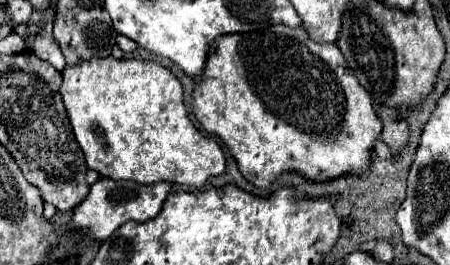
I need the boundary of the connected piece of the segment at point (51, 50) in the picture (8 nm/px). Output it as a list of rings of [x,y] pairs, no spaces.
[[[47,22],[44,26],[43,38],[37,38],[37,42],[35,42],[35,46],[33,46],[33,52],[35,52],[39,58],[43,58],[43,60],[47,60],[49,64],[53,64],[55,68],[63,70],[63,68],[65,68],[65,58],[63,58],[59,46],[57,46],[57,42],[55,42],[52,31],[53,23]]]

